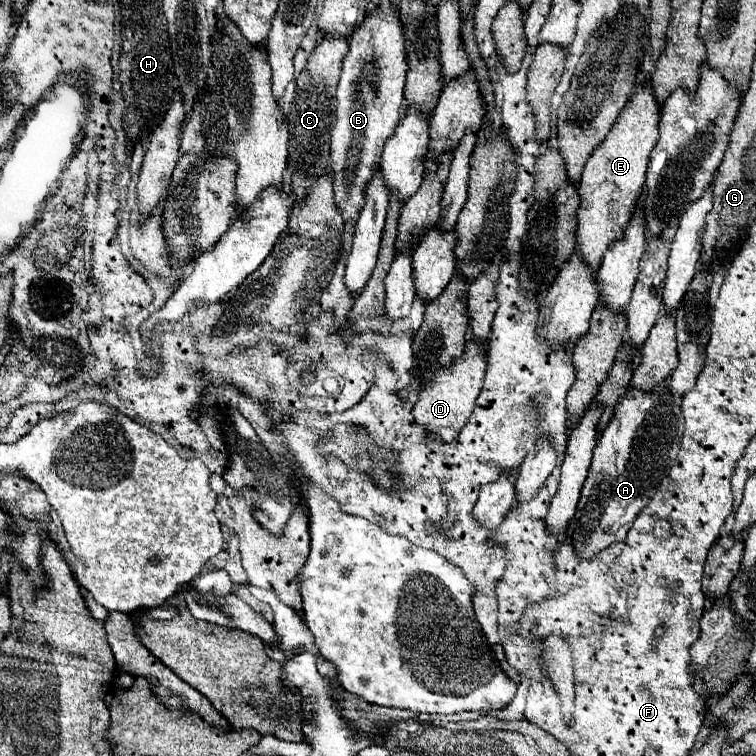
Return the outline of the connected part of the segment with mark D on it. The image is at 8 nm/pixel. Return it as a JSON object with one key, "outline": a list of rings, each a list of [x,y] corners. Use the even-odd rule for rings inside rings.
{"outline":[[[467,341],[465,351],[455,361],[455,365],[447,369],[439,369],[433,383],[421,387],[419,401],[413,407],[415,423],[421,429],[427,429],[427,433],[439,435],[443,443],[455,441],[461,427],[469,421],[469,415],[475,407],[475,399],[483,387],[483,377],[485,377],[485,349],[479,349],[471,341]]]}

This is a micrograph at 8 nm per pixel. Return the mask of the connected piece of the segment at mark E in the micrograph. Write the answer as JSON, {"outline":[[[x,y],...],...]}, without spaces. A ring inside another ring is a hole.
{"outline":[[[651,85],[637,89],[619,113],[601,147],[595,149],[595,153],[585,165],[583,177],[577,187],[581,205],[577,209],[575,253],[593,273],[599,269],[607,249],[615,241],[623,239],[629,219],[635,213],[635,205],[639,201],[639,195],[643,193],[649,153],[659,137],[659,117],[661,113],[651,93]]]}

